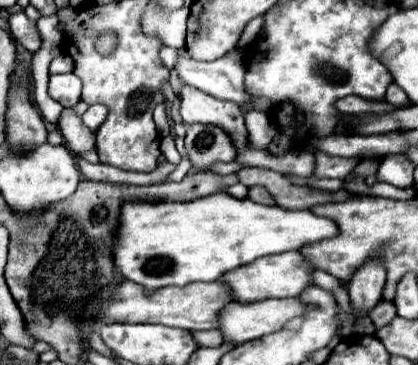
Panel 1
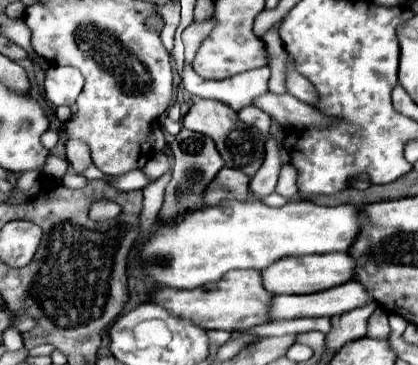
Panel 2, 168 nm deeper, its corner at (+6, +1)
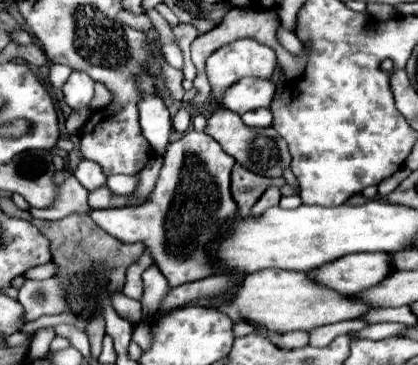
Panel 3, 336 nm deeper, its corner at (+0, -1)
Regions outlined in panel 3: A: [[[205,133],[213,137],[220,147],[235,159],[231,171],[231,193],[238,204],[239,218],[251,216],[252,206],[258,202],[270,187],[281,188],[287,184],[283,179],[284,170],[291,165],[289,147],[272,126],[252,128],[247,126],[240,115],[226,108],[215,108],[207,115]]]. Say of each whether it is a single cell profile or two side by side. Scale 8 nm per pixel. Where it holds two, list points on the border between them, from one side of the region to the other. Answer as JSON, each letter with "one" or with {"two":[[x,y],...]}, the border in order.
{"A":{"two":[[235,162],[257,174],[282,177]]}}

